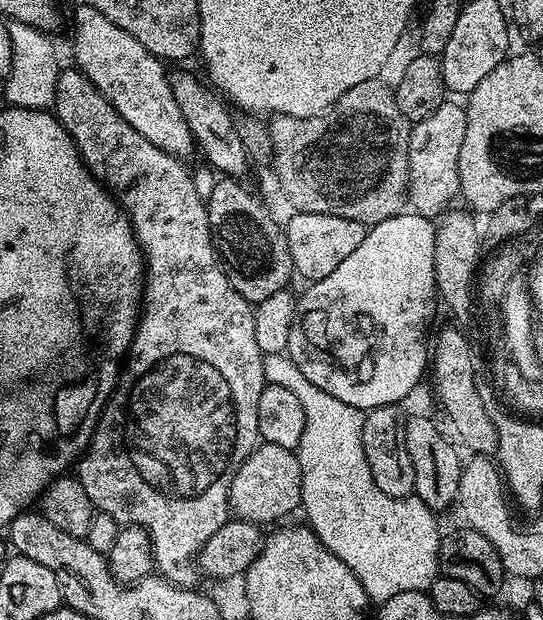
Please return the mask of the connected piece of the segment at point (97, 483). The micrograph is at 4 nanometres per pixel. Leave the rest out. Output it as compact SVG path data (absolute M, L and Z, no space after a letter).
M74 67L64 68L57 79L57 91L55 92L55 103L53 112L59 118L59 122L65 127L65 131L75 140L77 151L87 164L87 169L102 181L108 190L119 202L119 208L127 214L131 220L131 230L135 238L139 240L139 249L143 252L145 262L145 280L143 282L143 296L141 298L141 312L139 323L135 327L135 338L131 340L131 347L127 350L127 356L121 365L119 380L115 382L115 390L107 400L103 414L99 417L99 425L91 437L90 444L83 451L82 457L77 462L77 476L81 487L89 499L95 504L96 510L105 515L113 515L113 519L120 527L124 525L140 525L147 530L151 536L151 546L155 552L155 569L160 574L180 587L191 587L196 584L197 561L199 553L205 547L209 539L229 520L229 502L227 496L233 483L233 475L237 475L237 467L249 459L256 445L260 444L259 428L257 427L257 403L261 400L261 391L269 381L269 369L263 366L265 354L261 347L257 347L257 335L253 332L255 322L255 311L253 305L246 301L233 287L228 277L228 270L217 252L216 242L213 240L213 232L210 225L210 217L207 214L207 203L204 194L195 186L192 170L187 170L182 160L171 153L161 151L161 147L153 147L145 135L133 131L121 115L97 91L97 87L87 78L80 69Z

